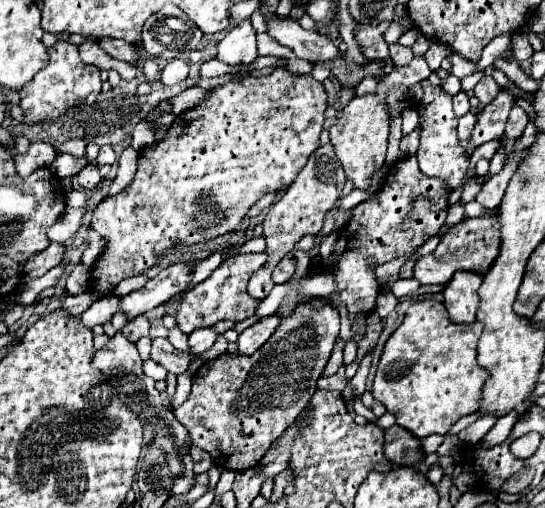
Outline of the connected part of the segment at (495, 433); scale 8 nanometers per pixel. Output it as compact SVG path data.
M506 413L506 417L500 417L500 419L496 421L496 425L484 435L484 439L482 439L484 445L486 445L486 447L492 447L492 445L502 443L502 441L508 437L510 429L514 427L516 419L518 419L518 413Z

